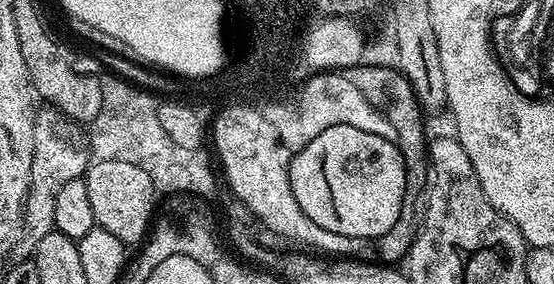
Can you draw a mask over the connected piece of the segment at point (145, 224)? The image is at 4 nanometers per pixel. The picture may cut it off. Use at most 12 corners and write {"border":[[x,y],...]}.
{"border":[[102,157],[87,166],[95,224],[141,244],[156,218],[151,177]]}

